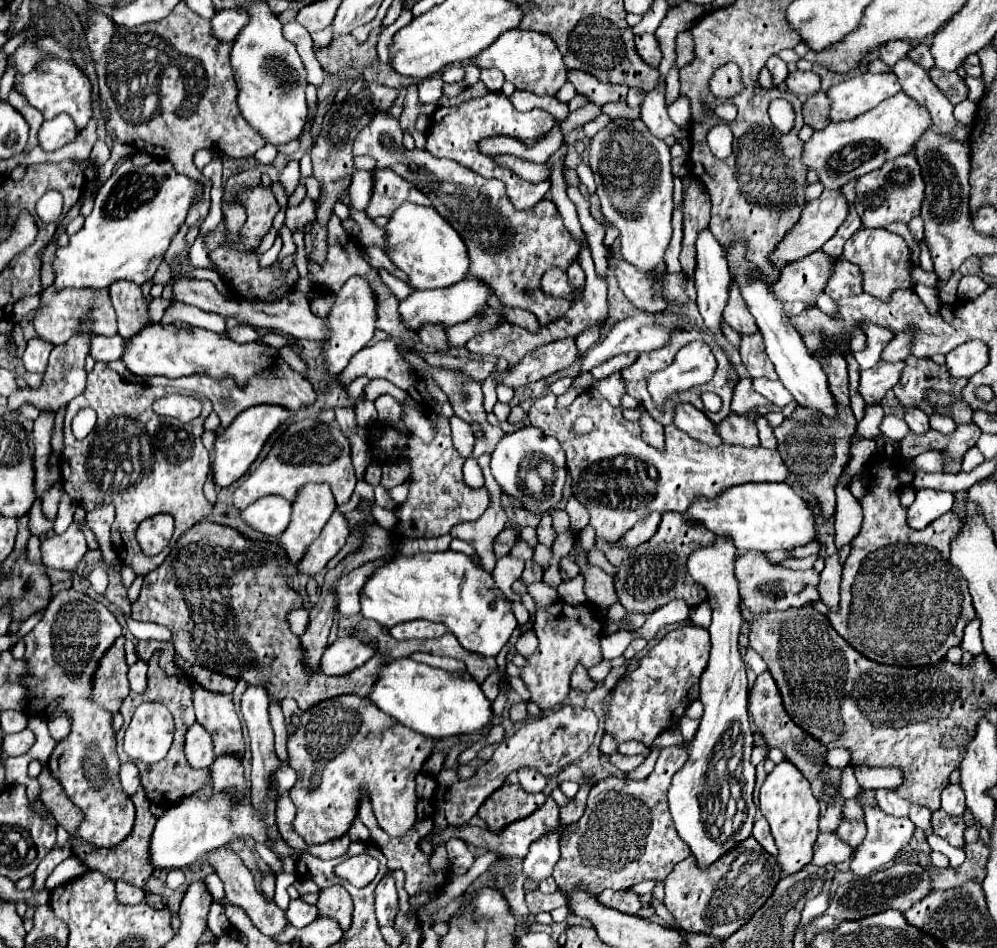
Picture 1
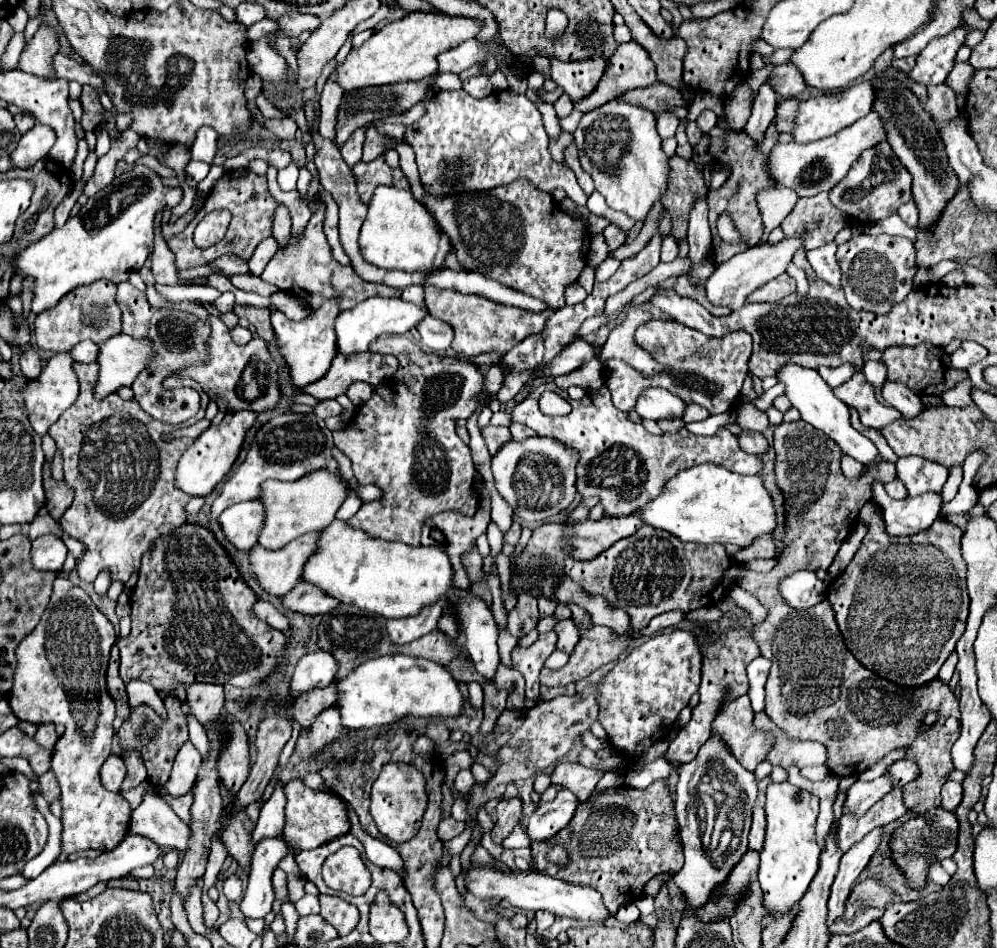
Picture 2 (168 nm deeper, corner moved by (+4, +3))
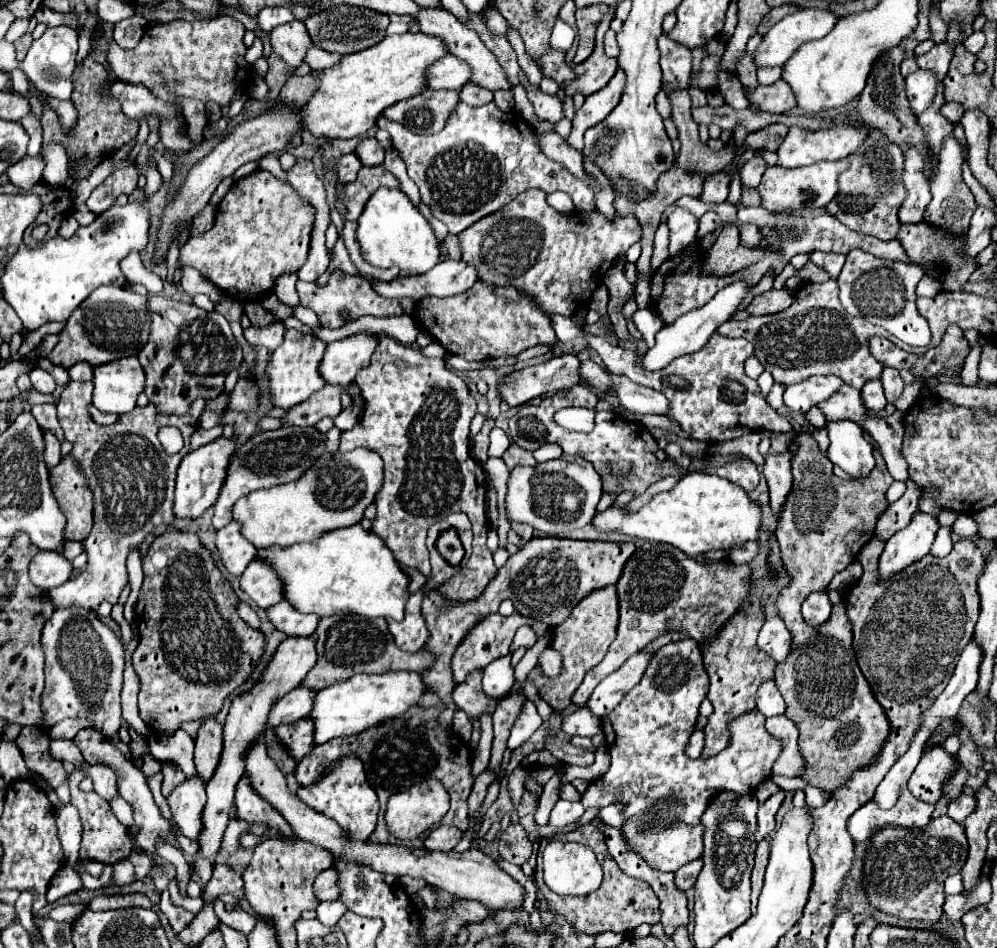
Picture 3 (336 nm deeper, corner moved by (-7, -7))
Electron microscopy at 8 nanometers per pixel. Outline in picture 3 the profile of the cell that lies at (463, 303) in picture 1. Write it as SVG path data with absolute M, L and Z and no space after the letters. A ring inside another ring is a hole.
M366 332L328 344L318 366L320 376L324 378L326 384L348 386L354 380L356 372L366 362L370 362L374 346L376 346L374 336Z

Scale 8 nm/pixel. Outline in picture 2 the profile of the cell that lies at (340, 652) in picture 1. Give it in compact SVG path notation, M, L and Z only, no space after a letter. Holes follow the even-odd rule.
M317 650L303 656L291 676L291 696L299 696L313 688L325 688L337 678L339 662L331 652Z

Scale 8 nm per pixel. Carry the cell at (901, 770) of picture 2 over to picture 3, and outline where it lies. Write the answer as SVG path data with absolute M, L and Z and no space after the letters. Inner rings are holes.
M942 746L926 750L908 780L910 792L922 802L936 804L942 798L946 780L954 774L954 770L958 770L958 764L956 754L948 754Z

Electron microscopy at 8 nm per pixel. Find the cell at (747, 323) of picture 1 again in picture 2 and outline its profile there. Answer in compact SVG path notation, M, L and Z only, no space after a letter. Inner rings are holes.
M785 236L781 242L777 244L759 244L753 246L749 250L745 250L743 254L735 254L731 260L719 264L713 272L713 276L707 280L707 298L709 302L713 302L715 306L727 306L729 310L741 310L743 304L747 302L747 296L751 292L755 292L757 288L761 288L763 284L767 284L769 280L777 278L779 274L783 274L787 270L787 266L793 260L793 254L799 252L805 244L803 236Z

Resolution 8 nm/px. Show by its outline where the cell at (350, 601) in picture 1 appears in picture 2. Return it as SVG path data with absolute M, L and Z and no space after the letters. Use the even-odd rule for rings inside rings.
M299 582L287 596L283 596L283 604L301 614L327 614L339 606L339 600L311 582Z

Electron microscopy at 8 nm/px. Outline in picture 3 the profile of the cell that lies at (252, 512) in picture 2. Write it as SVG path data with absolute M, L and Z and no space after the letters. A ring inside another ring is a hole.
M230 522L216 534L216 548L224 568L232 576L240 576L246 566L256 558L256 548L252 542L246 542L238 530L238 522Z

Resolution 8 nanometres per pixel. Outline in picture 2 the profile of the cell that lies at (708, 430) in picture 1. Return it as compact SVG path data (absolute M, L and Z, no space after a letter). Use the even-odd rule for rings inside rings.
M647 388L647 392L643 392L643 396L639 396L635 410L641 418L649 418L649 420L673 420L673 418L683 418L687 404L675 396L669 390L663 388Z

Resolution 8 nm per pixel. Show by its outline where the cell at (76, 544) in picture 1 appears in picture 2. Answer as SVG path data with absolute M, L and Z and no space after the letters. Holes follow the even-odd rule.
M45 534L45 536L39 536L37 540L33 540L31 556L33 556L35 568L59 572L67 558L67 546L63 544L63 540L59 536Z

